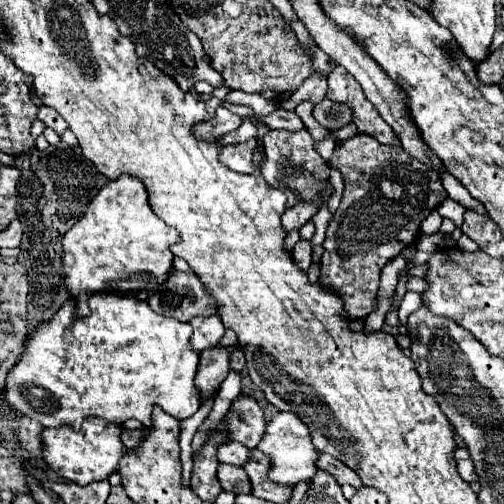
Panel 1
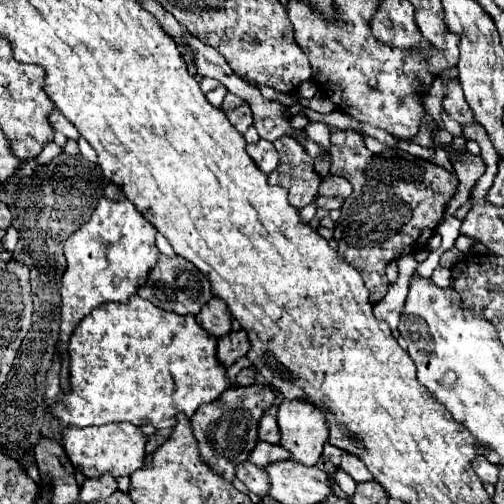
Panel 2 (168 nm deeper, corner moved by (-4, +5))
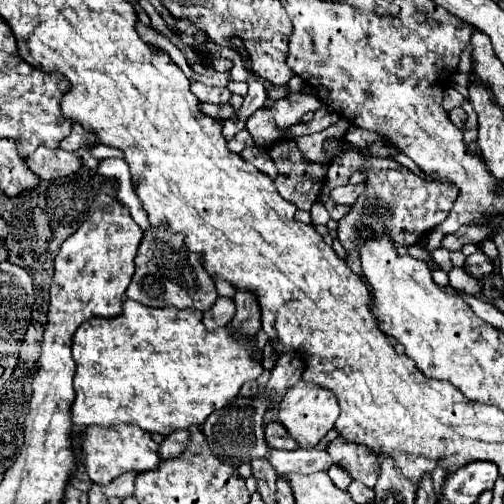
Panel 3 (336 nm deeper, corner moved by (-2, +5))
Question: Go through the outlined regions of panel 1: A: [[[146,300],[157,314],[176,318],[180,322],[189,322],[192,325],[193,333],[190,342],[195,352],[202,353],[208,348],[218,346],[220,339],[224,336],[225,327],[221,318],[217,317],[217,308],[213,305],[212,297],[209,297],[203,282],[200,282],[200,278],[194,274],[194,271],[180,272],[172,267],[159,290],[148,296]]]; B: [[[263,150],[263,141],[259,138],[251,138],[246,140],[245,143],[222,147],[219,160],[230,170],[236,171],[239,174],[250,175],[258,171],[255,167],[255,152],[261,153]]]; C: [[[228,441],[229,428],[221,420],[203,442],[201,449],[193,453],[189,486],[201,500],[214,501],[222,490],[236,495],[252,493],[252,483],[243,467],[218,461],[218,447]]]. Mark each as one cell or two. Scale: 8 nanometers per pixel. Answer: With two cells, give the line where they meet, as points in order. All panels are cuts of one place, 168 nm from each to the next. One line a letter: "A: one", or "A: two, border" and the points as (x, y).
A: two, border (216, 313), (207, 316), (197, 315), (189, 322)
B: one
C: two, border (221, 463), (216, 468), (216, 477), (223, 489)

